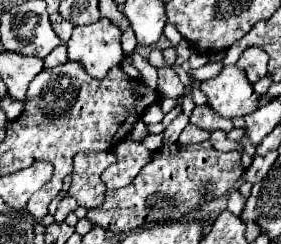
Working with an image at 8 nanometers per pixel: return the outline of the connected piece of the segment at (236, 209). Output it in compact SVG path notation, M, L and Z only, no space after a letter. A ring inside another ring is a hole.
M238 190L233 191L228 199L227 210L229 210L232 214L236 216L240 216L244 208L245 202L246 199L241 196Z

